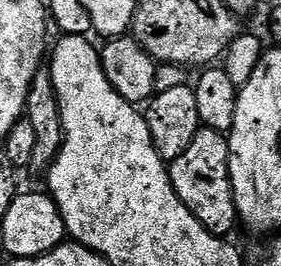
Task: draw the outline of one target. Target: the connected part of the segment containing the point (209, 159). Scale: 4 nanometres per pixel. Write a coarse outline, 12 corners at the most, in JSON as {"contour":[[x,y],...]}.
{"contour":[[201,127],[170,162],[173,191],[215,237],[237,229],[231,146]]}

